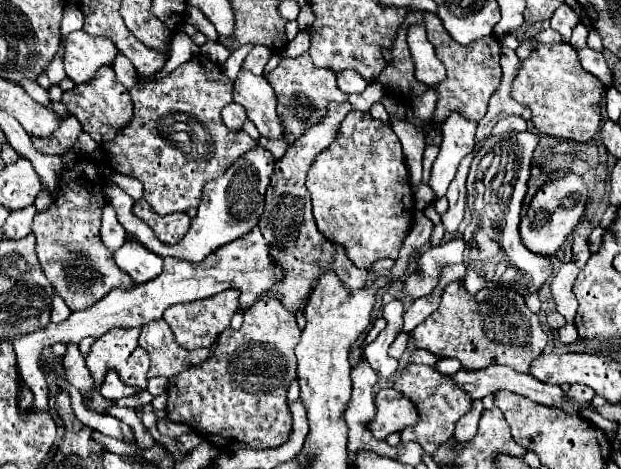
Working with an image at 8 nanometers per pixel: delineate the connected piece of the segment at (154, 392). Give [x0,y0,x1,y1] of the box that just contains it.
[147,378,169,396]

